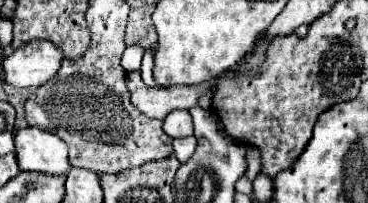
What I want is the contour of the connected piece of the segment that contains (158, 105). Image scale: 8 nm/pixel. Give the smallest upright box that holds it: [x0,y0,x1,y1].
[127,71,215,119]

